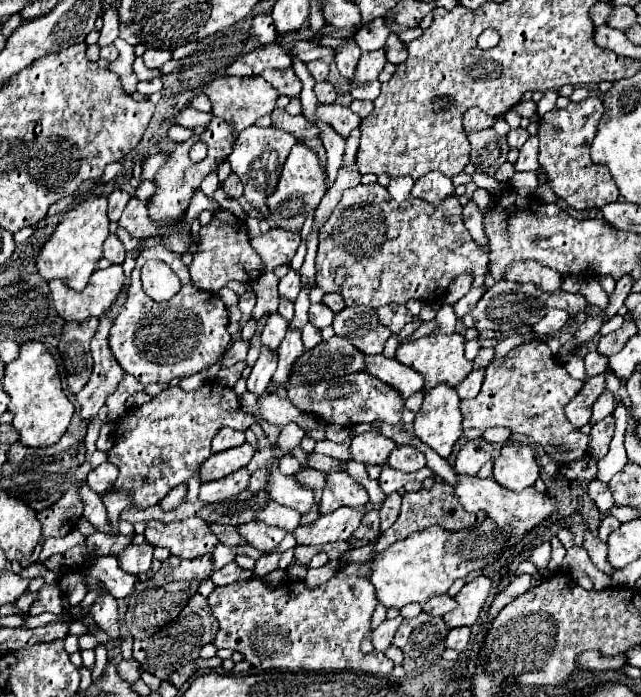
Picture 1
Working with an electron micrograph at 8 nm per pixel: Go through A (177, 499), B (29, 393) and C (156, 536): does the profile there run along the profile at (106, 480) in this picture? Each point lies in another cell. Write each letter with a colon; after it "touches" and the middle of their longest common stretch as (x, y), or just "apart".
A: apart
B: apart
C: apart

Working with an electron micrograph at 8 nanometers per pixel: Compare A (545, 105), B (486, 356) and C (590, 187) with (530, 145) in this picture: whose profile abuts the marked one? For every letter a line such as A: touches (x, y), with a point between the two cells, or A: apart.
A: apart
B: apart
C: touches (537, 150)

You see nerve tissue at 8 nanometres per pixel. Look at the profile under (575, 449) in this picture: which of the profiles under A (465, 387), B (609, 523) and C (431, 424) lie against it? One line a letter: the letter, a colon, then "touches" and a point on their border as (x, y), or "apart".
A: touches (479, 390)
B: apart
C: touches (462, 415)

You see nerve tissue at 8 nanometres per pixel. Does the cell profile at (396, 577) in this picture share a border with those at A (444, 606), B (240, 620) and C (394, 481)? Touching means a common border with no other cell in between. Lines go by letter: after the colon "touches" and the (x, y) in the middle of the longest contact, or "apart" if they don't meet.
A: touches (432, 597)
B: touches (373, 586)
C: apart

